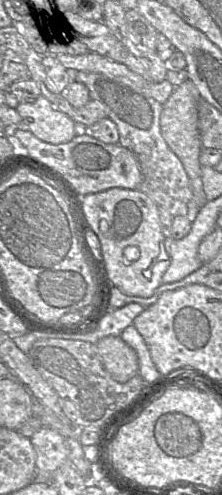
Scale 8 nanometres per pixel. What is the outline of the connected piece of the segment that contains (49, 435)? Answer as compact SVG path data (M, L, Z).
M42 427L30 441L36 452L36 468L40 474L52 474L68 462L68 449L57 431Z

